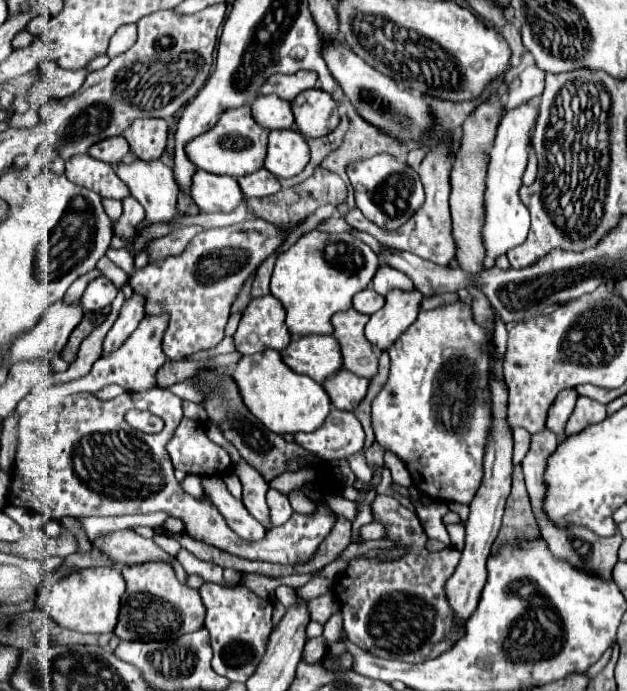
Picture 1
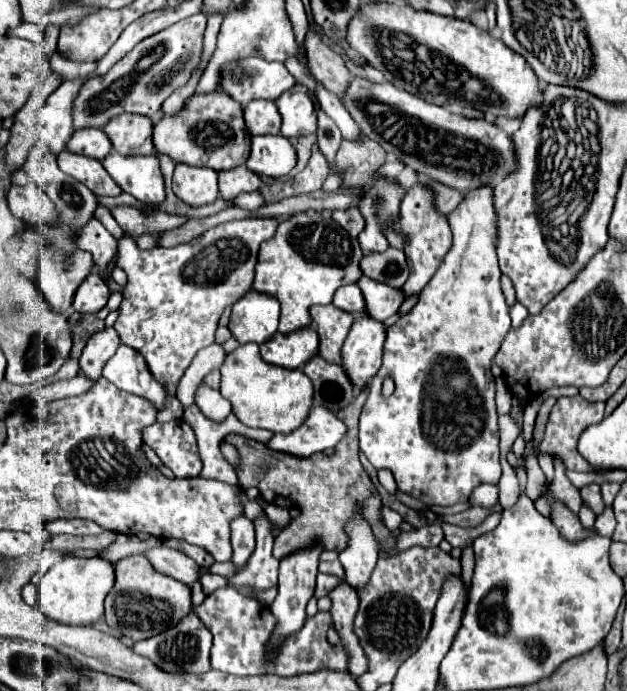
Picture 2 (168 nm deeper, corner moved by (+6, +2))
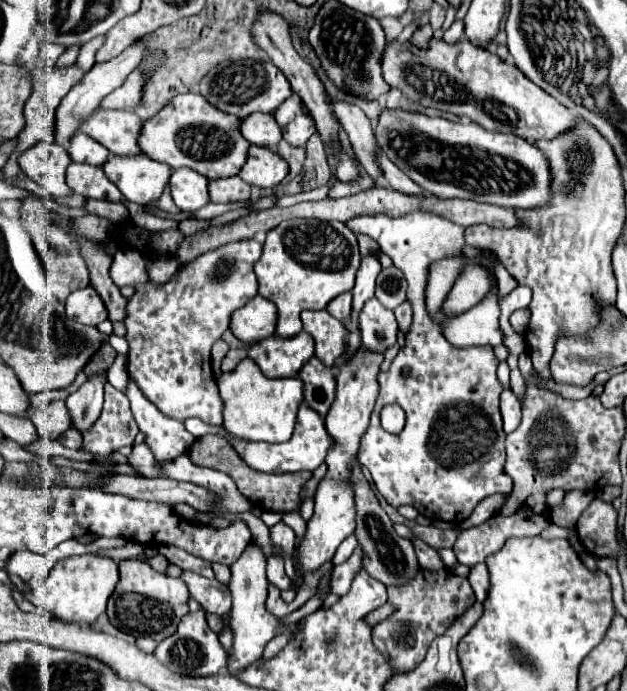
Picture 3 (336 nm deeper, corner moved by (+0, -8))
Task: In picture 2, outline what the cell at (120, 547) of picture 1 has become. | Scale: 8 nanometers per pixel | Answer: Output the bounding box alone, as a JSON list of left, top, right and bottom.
[145,545,199,585]

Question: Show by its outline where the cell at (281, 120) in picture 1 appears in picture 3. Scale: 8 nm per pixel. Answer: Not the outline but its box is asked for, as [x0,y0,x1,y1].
[241,113,281,149]

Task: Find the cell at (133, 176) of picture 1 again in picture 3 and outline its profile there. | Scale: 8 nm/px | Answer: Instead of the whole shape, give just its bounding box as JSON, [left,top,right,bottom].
[103,155,171,205]

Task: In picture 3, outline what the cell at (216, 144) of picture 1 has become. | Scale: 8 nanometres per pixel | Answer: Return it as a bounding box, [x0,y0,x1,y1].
[139,93,249,179]

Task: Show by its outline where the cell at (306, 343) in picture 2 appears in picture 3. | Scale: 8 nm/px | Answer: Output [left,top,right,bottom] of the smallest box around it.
[247,331,315,377]

